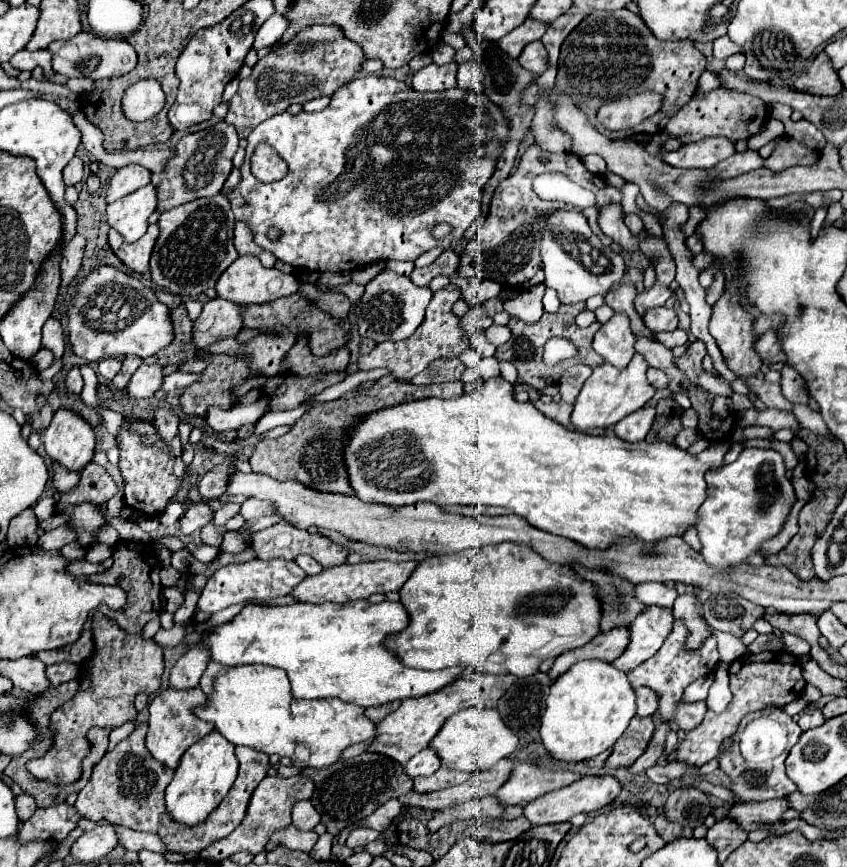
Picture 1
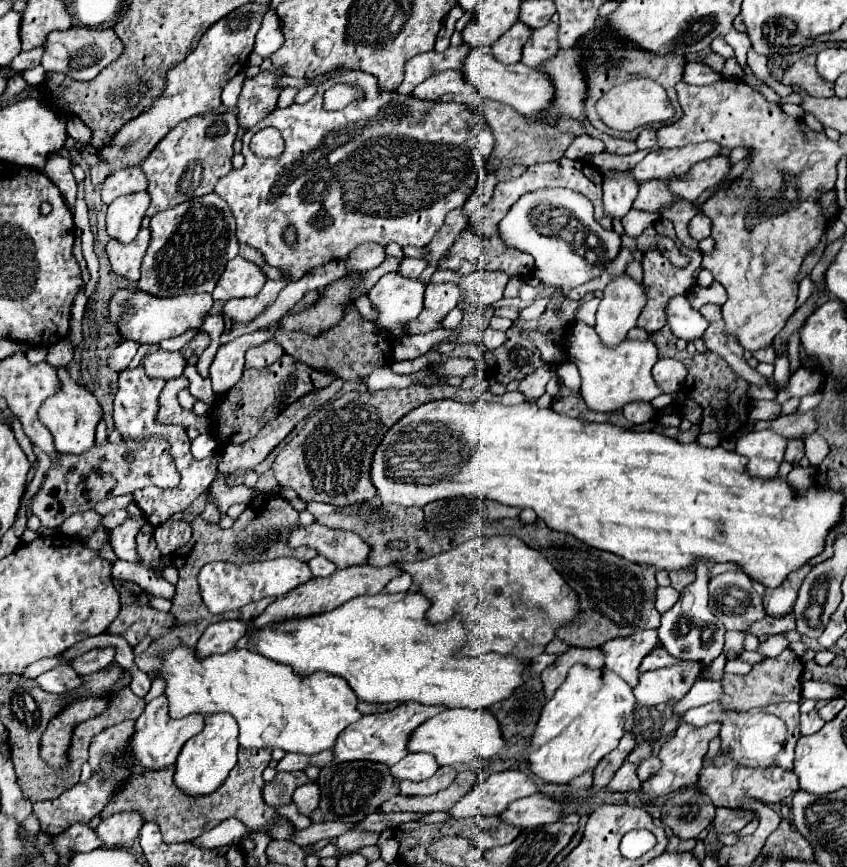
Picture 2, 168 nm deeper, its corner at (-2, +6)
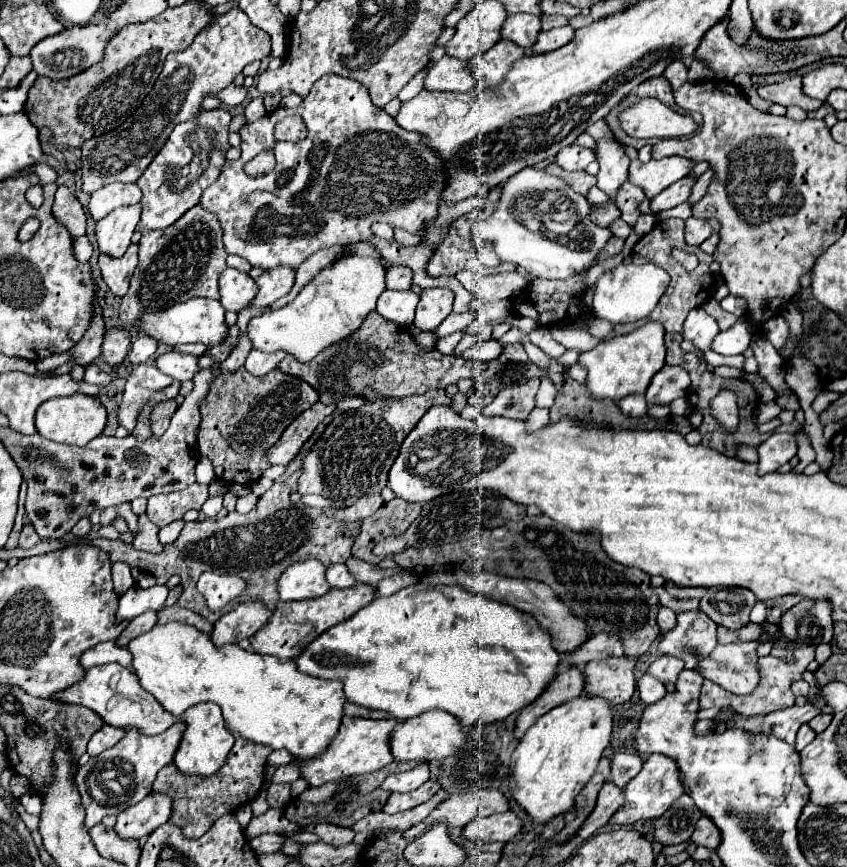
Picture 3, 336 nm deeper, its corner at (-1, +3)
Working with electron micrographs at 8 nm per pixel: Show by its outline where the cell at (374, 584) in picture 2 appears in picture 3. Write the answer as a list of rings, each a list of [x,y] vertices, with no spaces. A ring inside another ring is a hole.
[[[359,583],[351,589],[331,589],[327,595],[319,597],[319,599],[305,599],[305,601],[289,601],[283,603],[279,601],[275,607],[275,613],[271,617],[271,621],[259,629],[249,641],[255,653],[263,653],[263,655],[275,655],[281,661],[289,661],[295,659],[297,655],[301,655],[301,651],[313,641],[317,639],[321,633],[325,633],[329,627],[353,617],[359,609],[363,609],[369,601],[373,601],[375,597],[375,589],[371,585]]]

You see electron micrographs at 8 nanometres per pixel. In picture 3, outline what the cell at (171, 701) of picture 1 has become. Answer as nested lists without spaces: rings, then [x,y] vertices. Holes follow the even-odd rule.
[[[175,723],[167,731],[153,737],[137,735],[137,729],[129,729],[127,735],[115,747],[103,751],[97,757],[91,757],[85,765],[79,765],[75,773],[75,783],[81,793],[83,807],[87,811],[85,825],[91,829],[93,825],[101,823],[103,817],[119,815],[127,807],[147,797],[151,793],[151,785],[155,781],[157,771],[173,761],[183,731],[185,731],[183,723]]]

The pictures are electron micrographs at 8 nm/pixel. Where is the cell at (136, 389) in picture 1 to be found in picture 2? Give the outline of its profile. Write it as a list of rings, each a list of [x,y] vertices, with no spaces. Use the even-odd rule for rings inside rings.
[[[154,350],[142,360],[142,366],[150,378],[162,378],[170,380],[182,374],[186,360],[178,352],[166,352],[166,350]]]

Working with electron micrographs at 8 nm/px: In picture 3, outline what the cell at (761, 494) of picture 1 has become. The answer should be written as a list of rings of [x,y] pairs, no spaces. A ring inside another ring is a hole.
[[[773,433],[765,443],[757,447],[759,451],[759,475],[777,471],[791,457],[797,455],[797,439],[793,433]]]

